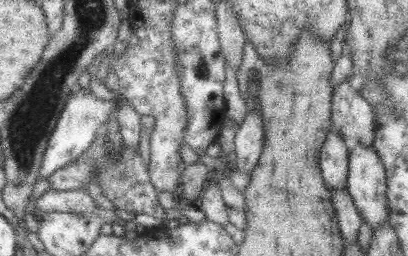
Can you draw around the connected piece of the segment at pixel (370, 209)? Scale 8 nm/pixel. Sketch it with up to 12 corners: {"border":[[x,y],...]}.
{"border":[[373,145],[350,153],[346,189],[363,220],[388,223],[387,174]]}

